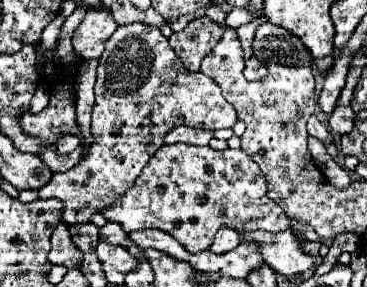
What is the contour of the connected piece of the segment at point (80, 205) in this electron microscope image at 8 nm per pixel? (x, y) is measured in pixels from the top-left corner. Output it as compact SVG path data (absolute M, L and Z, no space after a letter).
M133 22L127 26L119 26L109 42L105 42L105 50L99 58L97 66L97 82L95 82L95 106L93 106L93 122L91 122L91 134L93 144L89 154L71 170L63 174L53 174L51 182L39 190L39 198L57 198L65 204L63 210L63 222L55 228L51 236L51 252L49 262L61 264L67 268L79 268L83 254L77 246L73 246L67 224L81 224L89 222L91 214L101 212L103 206L109 206L119 198L125 190L133 186L141 170L147 166L151 156L163 146L163 138L167 132L171 132L175 126L191 126L191 128L205 128L205 130L217 130L217 128L233 128L237 122L237 112L231 104L225 102L221 96L219 86L207 78L205 74L189 74L183 70L183 64L179 62L179 56L171 50L167 44L167 38L161 34L159 28Z

